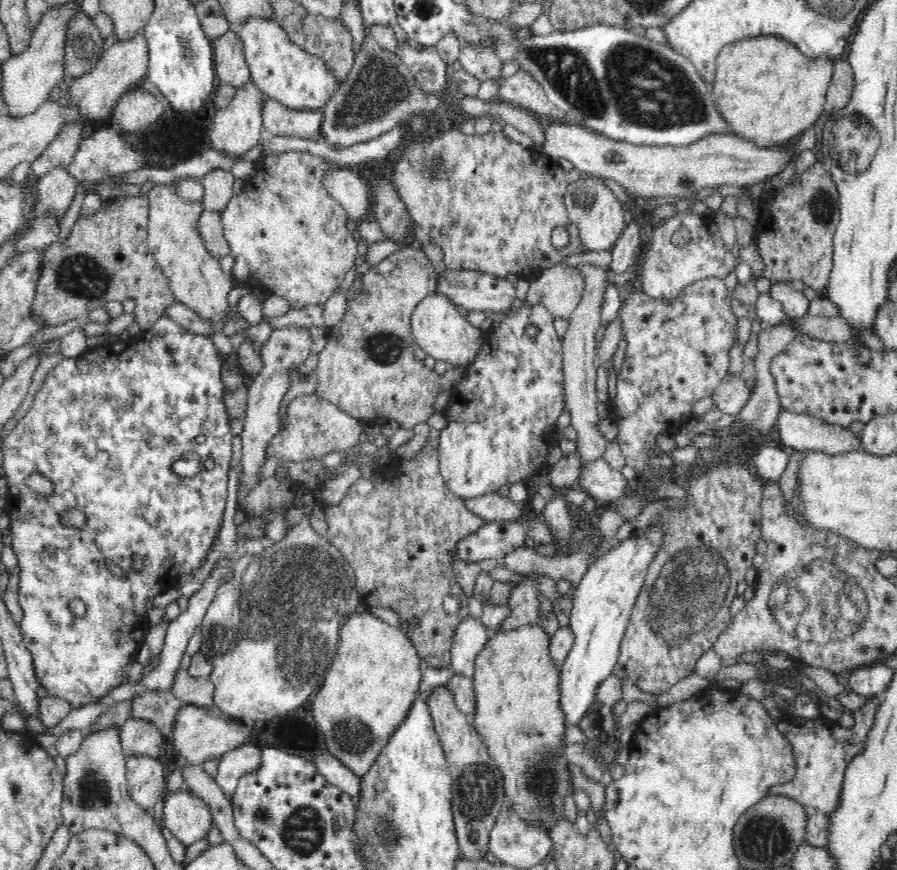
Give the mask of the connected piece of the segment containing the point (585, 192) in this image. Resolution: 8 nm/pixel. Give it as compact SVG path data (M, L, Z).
M580 174L578 180L572 180L564 192L564 204L569 221L579 231L585 251L611 250L627 226L624 222L622 204L612 190L604 185L604 179L597 176Z

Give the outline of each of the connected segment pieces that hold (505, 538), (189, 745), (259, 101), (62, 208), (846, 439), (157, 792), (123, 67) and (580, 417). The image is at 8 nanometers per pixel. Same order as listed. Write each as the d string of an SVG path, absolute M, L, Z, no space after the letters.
M518 520L486 522L458 544L458 553L466 563L481 564L489 559L500 561L518 546L524 546L524 540L526 524L520 524Z
M189 705L181 707L177 712L171 735L173 746L180 759L186 761L190 766L202 766L206 760L220 758L230 750L244 747L248 738L252 736L252 727L257 729L254 723L249 725L249 723L226 716L215 707Z
M250 80L244 87L236 89L232 100L221 109L218 109L212 120L212 132L210 134L211 144L214 150L219 150L227 156L242 156L248 150L256 146L260 140L260 132L263 127L263 100L266 95Z
M52 168L40 179L40 208L61 220L76 194L76 180L66 168Z
M784 406L778 413L776 426L780 442L794 451L828 454L862 451L861 438L856 438L850 428L826 425L822 419L790 412Z
M128 756L125 765L129 795L136 804L151 811L167 792L164 766L158 759L136 756Z
M140 30L128 40L118 40L104 51L103 59L84 76L68 79L68 94L72 105L78 105L80 115L92 128L97 122L111 118L116 101L129 89L137 87L147 77L149 48L146 35Z
M592 264L579 266L584 273L586 286L582 300L572 311L568 319L568 330L561 339L562 343L562 374L564 394L566 395L565 406L571 414L571 425L574 427L578 440L576 447L582 465L585 462L603 458L607 448L607 439L598 431L598 410L596 409L596 368L599 364L596 352L596 332L602 324L602 304L604 304L604 290L606 284L611 284L606 277L606 269Z

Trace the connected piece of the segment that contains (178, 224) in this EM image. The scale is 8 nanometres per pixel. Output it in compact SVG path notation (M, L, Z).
M156 185L147 195L150 196L147 243L151 255L168 279L173 298L195 312L197 318L203 320L207 326L212 326L216 332L221 331L232 308L227 296L233 284L228 279L228 274L224 274L218 259L209 253L204 241L197 234L196 222L204 209L203 203L178 197L172 185Z

